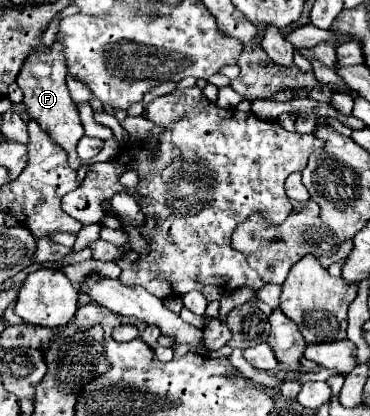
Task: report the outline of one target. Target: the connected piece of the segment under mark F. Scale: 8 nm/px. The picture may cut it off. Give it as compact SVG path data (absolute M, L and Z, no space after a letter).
M53 43L49 51L35 51L29 55L29 59L25 61L19 77L17 77L17 85L23 89L25 99L23 105L29 113L29 117L33 121L37 121L41 125L41 129L59 145L67 151L69 155L69 165L77 171L81 167L81 159L77 157L77 141L83 137L83 125L79 119L79 111L73 103L73 99L69 97L69 89L65 85L65 75L67 75L67 67L63 63L63 51L61 51L61 43Z

